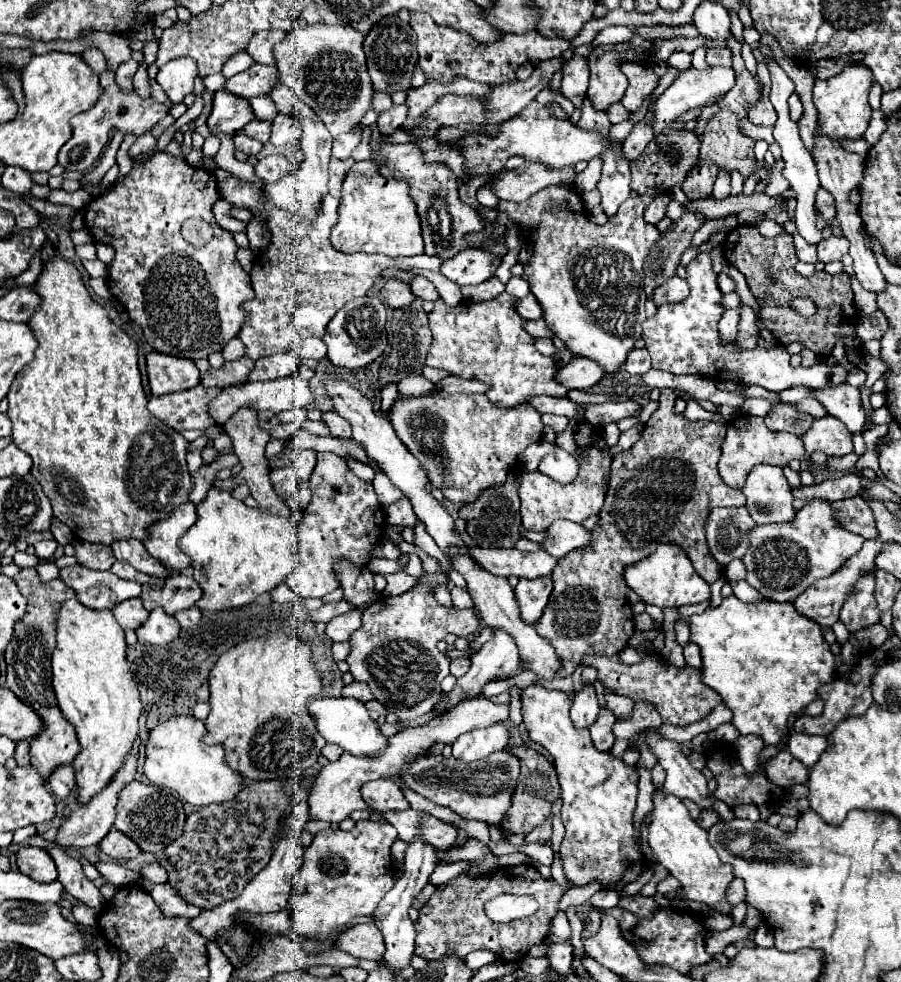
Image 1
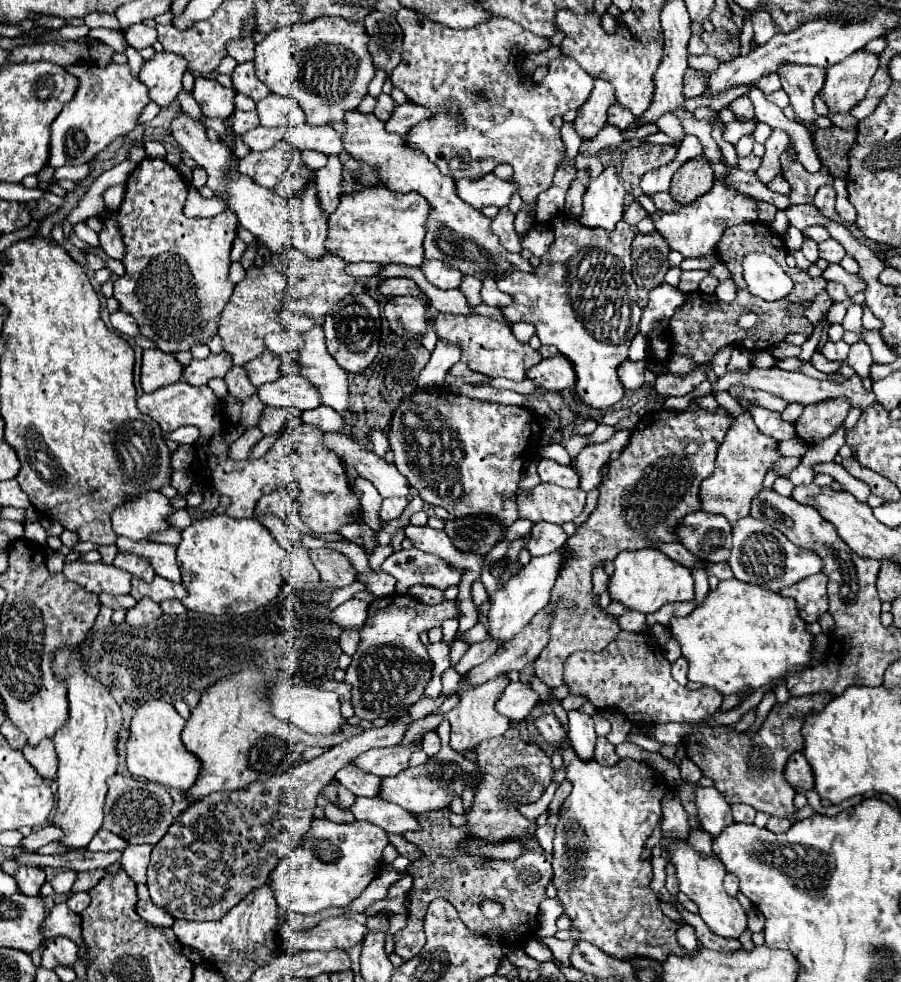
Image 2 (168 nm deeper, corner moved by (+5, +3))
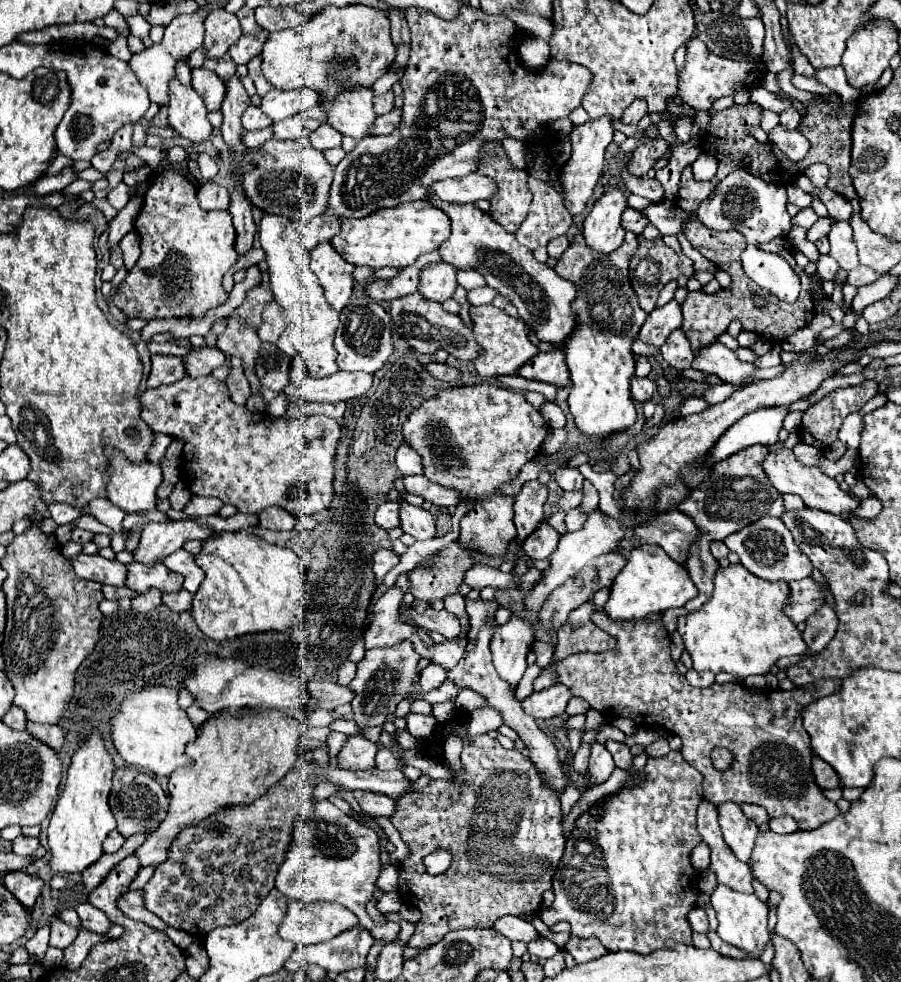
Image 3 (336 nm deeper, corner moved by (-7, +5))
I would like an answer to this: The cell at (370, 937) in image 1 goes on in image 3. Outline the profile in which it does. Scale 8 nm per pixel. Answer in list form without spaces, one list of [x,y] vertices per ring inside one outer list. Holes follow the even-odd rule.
[[[288,901],[288,915],[282,921],[278,933],[282,939],[304,947],[312,943],[330,941],[336,935],[354,927],[360,927],[358,917],[342,905],[306,905],[302,901]]]

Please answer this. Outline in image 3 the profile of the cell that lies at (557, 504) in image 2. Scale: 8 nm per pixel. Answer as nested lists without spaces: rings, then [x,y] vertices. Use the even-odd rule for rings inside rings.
[[[574,507],[566,513],[566,527],[568,531],[578,531],[582,529],[582,525],[586,523],[586,517],[590,517],[590,513],[582,511],[582,507]]]

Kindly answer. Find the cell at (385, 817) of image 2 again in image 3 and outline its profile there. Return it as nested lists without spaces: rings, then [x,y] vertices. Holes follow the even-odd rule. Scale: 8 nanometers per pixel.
[[[354,791],[358,805],[370,817],[392,817],[396,813],[396,801],[386,795],[370,793],[370,791]]]

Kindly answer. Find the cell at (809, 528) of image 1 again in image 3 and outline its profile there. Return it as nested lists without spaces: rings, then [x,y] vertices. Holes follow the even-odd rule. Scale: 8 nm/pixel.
[[[762,517],[738,533],[732,533],[724,539],[726,547],[740,557],[740,563],[756,577],[766,581],[794,581],[804,579],[812,573],[810,559],[800,553],[798,545],[794,543],[788,527],[776,517]]]

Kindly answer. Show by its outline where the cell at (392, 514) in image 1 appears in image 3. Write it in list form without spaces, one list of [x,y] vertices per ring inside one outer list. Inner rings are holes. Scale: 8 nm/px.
[[[400,499],[382,503],[382,505],[378,507],[378,511],[376,511],[374,521],[376,521],[382,529],[398,527],[398,525],[400,525],[400,521],[398,521],[398,505],[402,505],[402,501],[400,501]]]

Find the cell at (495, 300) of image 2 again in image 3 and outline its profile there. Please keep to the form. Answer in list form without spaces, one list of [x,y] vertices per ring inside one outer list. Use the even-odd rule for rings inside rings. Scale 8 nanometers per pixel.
[[[482,287],[482,289],[470,291],[470,293],[468,293],[468,301],[470,301],[472,305],[490,305],[496,295],[498,295],[498,289]]]

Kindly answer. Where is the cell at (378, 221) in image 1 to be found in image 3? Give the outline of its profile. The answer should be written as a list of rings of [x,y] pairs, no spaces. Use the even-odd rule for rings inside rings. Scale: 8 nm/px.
[[[430,201],[402,203],[392,209],[378,209],[362,219],[342,221],[340,233],[332,239],[334,249],[354,265],[368,265],[374,269],[380,267],[408,267],[418,255],[436,251],[442,241],[450,237],[450,217]]]

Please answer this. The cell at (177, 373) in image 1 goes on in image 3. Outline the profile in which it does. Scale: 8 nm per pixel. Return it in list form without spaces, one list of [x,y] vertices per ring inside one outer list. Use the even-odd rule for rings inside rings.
[[[152,355],[152,371],[148,377],[148,387],[170,385],[180,381],[186,375],[186,367],[182,357],[174,355]]]

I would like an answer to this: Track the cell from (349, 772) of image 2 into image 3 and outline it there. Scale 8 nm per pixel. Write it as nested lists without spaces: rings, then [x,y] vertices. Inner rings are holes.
[[[352,735],[348,737],[346,745],[340,749],[338,753],[338,761],[342,769],[350,769],[350,771],[366,771],[366,769],[374,769],[374,755],[376,755],[378,747],[376,743],[360,737],[360,735]]]

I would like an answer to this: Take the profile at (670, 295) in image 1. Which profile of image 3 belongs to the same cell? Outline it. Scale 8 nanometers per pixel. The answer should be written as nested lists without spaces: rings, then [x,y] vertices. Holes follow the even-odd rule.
[[[670,299],[666,305],[656,307],[654,313],[648,315],[646,323],[640,329],[638,339],[660,347],[662,343],[666,343],[668,335],[674,329],[680,329],[680,325],[682,325],[682,305],[676,299]]]

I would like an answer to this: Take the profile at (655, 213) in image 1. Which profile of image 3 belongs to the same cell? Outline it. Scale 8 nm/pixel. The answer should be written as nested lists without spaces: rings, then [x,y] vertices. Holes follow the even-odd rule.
[[[628,207],[624,213],[622,213],[622,227],[626,231],[634,231],[636,235],[642,235],[644,227],[648,225],[646,217],[642,217],[642,211],[640,209],[632,209]]]

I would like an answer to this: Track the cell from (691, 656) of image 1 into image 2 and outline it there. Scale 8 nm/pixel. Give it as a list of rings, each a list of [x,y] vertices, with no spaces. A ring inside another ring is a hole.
[[[678,659],[676,663],[672,663],[672,677],[680,683],[680,685],[686,685],[688,683],[688,677],[686,677],[686,659]]]

